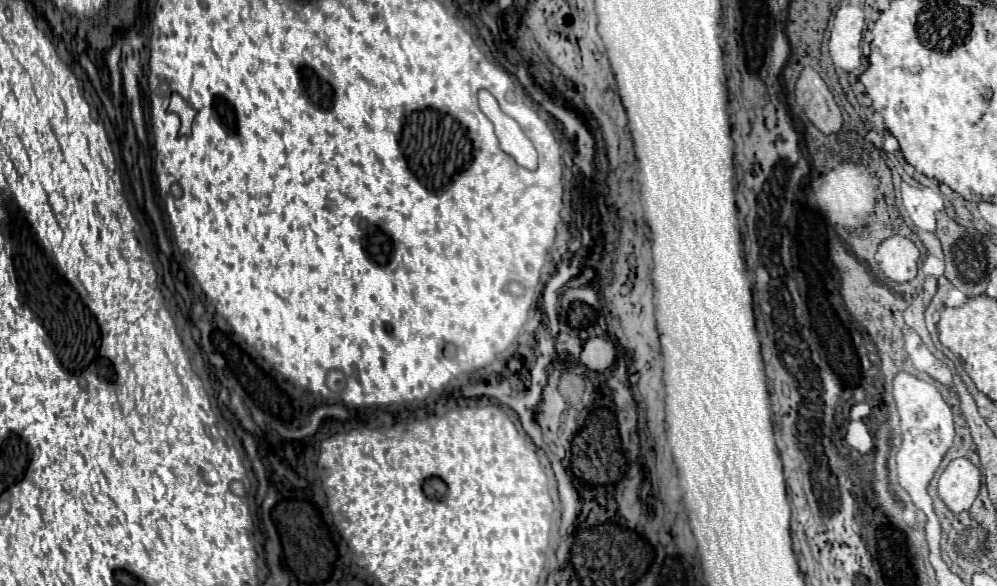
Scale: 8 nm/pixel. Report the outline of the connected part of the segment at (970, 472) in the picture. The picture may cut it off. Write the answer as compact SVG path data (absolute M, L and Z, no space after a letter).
M965 457L955 459L939 477L939 497L953 513L967 511L981 489L981 471Z

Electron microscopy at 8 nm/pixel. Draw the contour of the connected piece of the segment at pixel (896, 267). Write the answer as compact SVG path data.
M893 235L879 245L875 259L887 279L895 283L905 283L915 279L917 275L919 249L913 241L901 235Z

